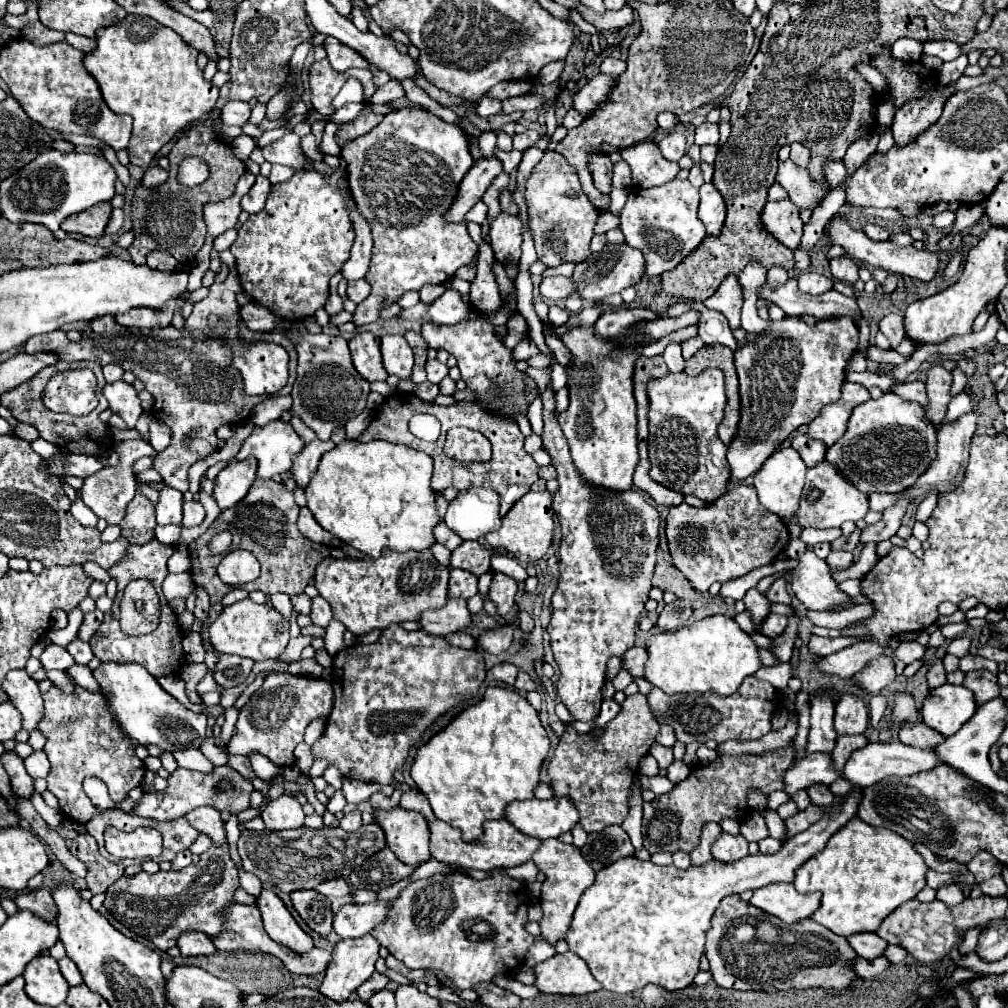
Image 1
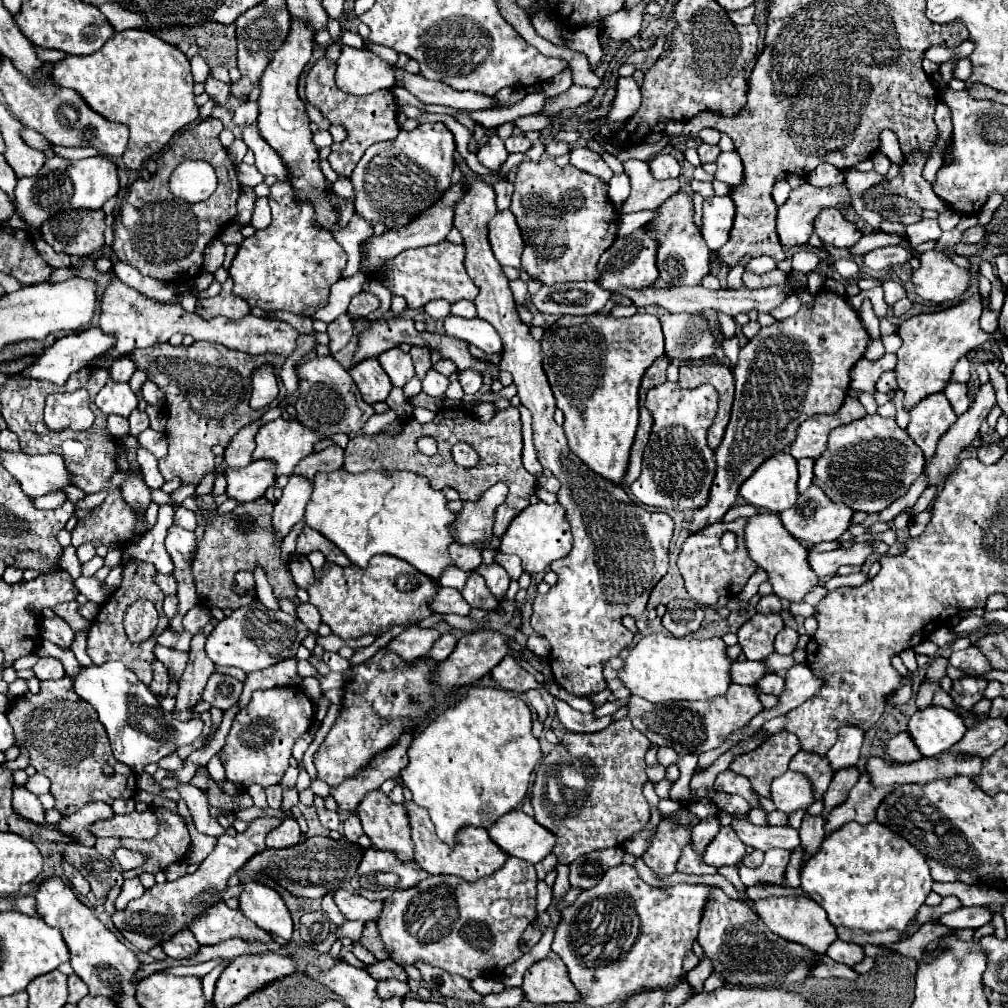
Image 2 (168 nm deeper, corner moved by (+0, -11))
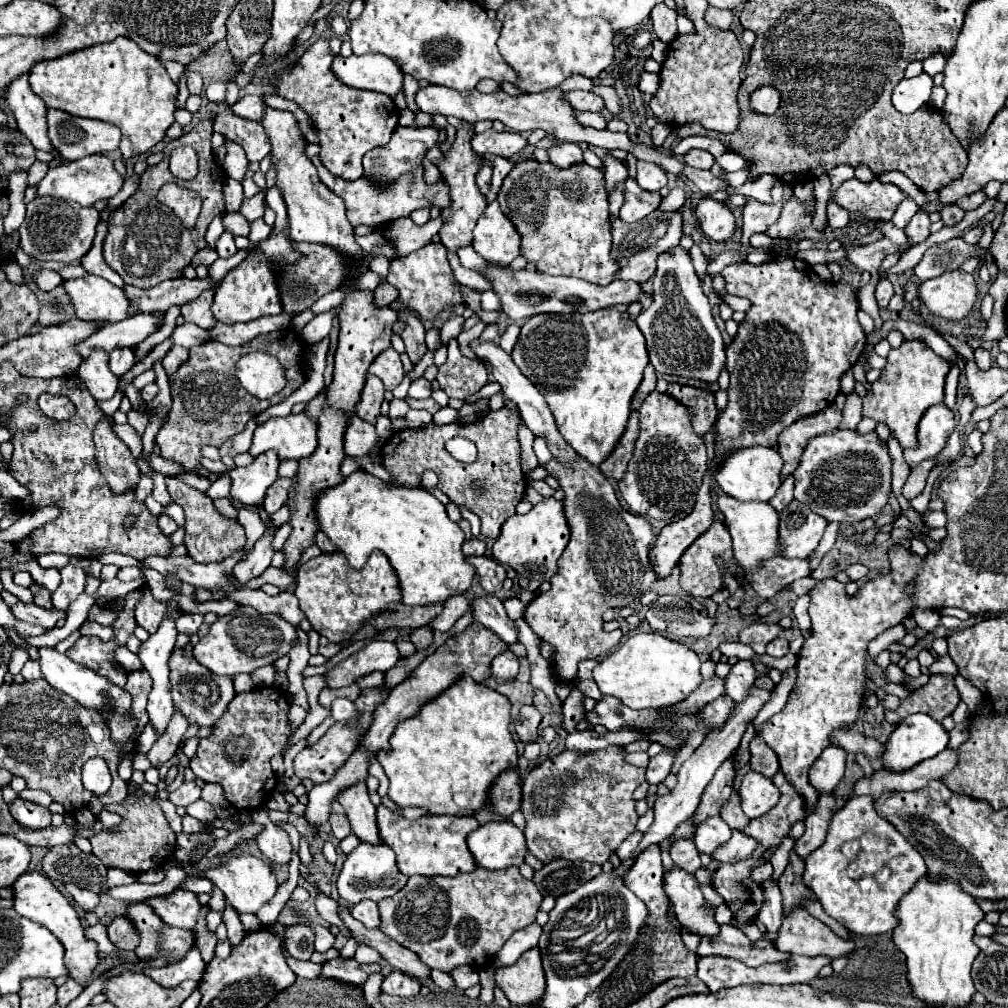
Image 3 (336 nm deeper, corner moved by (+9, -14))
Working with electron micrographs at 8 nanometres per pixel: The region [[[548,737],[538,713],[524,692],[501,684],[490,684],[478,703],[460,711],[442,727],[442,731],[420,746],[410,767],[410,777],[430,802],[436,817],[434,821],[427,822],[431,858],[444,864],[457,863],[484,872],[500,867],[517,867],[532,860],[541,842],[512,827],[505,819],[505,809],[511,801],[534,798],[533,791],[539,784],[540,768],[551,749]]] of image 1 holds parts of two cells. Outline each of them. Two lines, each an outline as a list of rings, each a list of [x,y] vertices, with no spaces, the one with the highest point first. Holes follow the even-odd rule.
[[[490,684],[478,703],[460,711],[442,727],[442,731],[420,746],[410,767],[410,777],[430,802],[435,817],[458,829],[463,841],[474,841],[482,837],[484,822],[505,818],[506,805],[511,801],[534,798],[533,791],[539,784],[540,768],[551,749],[548,737],[538,713],[524,692],[501,684]]]
[[[506,819],[489,820],[483,823],[483,835],[474,841],[466,842],[461,839],[458,829],[453,829],[445,821],[427,822],[430,832],[430,854],[435,861],[444,864],[460,864],[463,867],[478,871],[489,872],[495,868],[512,868],[532,860],[532,855],[538,850],[539,840],[528,837],[512,827]]]

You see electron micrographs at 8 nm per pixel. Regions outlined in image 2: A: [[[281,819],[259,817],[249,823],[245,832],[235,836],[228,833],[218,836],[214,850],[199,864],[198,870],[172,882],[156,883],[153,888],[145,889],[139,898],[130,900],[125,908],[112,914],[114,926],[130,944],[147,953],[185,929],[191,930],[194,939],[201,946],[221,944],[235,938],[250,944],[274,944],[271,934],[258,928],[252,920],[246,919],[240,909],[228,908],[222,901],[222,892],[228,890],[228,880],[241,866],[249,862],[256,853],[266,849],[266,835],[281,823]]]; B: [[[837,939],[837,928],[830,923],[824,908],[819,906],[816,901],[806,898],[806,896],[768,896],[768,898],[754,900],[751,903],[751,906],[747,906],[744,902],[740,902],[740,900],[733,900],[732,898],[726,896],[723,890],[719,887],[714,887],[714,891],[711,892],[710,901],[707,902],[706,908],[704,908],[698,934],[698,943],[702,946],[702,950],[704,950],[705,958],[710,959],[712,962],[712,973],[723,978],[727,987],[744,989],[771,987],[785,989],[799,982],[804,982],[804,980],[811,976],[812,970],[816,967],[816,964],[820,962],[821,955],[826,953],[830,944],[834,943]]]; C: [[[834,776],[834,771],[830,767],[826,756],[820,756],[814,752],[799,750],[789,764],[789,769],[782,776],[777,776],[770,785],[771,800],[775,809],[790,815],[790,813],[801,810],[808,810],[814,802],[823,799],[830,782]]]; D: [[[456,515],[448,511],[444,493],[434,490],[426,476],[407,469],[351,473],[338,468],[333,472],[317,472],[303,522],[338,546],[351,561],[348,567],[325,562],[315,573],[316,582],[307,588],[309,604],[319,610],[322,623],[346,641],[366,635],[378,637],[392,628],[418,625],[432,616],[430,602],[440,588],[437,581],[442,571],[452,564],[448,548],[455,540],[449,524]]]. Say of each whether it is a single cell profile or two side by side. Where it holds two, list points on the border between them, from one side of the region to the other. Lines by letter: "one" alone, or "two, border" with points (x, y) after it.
A: two, border (221, 901), (211, 906), (189, 928)
B: two, border (751, 906), (751, 909), (772, 931), (786, 939), (802, 943), (820, 955)
C: two, border (788, 769), (801, 771), (807, 777), (813, 786), (813, 795), (817, 799)
D: two, border (351, 564), (353, 563), (365, 568), (374, 555), (385, 553), (404, 559), (436, 582)

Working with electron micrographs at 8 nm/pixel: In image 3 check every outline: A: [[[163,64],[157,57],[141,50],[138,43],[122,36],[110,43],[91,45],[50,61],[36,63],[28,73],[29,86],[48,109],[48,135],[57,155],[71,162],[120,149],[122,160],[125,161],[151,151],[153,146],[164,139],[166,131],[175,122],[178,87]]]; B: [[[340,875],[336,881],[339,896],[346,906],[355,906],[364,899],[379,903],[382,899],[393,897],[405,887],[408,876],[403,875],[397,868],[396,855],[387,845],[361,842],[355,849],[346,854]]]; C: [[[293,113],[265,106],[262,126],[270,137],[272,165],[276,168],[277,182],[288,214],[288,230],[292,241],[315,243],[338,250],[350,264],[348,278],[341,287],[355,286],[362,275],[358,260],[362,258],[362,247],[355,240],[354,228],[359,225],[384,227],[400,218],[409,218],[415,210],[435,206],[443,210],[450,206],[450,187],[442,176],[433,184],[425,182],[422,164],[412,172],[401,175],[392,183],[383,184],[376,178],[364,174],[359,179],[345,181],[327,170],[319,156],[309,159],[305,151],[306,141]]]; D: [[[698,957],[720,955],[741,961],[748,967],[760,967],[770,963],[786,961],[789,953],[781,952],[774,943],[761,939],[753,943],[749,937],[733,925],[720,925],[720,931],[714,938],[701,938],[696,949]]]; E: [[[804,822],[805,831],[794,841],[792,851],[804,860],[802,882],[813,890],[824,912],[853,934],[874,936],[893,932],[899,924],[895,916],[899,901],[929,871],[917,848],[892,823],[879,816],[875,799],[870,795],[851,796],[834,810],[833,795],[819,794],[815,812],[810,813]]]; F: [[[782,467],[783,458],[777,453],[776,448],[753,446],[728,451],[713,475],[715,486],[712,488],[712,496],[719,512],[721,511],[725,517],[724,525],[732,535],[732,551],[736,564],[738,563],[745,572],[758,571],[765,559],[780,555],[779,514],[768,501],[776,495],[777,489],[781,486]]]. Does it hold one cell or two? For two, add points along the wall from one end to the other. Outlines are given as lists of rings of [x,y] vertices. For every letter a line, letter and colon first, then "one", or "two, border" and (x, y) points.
A: two, border (48, 110), (51, 107), (58, 108), (74, 116), (114, 124), (121, 135), (119, 148)
B: one
C: two, border (310, 159), (318, 178), (342, 198), (346, 219), (354, 227)
D: one
E: two, border (834, 810), (828, 820), (824, 841), (803, 859)
F: two, border (715, 485), (726, 494), (730, 494), (741, 501), (767, 502)

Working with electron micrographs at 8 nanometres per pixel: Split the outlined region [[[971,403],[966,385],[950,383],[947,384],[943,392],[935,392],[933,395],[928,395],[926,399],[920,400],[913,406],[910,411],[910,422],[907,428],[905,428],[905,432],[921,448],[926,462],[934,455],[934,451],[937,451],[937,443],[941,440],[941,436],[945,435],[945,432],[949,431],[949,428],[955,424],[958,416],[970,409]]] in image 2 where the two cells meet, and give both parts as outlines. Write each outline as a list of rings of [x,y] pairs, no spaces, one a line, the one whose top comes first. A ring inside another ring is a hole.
[[[947,384],[946,389],[943,390],[946,398],[952,405],[952,410],[956,413],[956,416],[961,416],[964,412],[970,409],[972,403],[969,393],[967,393],[967,387],[964,384]]]
[[[935,392],[913,406],[905,432],[921,448],[925,461],[928,462],[934,451],[937,451],[941,436],[949,431],[956,419],[958,416],[944,392]]]

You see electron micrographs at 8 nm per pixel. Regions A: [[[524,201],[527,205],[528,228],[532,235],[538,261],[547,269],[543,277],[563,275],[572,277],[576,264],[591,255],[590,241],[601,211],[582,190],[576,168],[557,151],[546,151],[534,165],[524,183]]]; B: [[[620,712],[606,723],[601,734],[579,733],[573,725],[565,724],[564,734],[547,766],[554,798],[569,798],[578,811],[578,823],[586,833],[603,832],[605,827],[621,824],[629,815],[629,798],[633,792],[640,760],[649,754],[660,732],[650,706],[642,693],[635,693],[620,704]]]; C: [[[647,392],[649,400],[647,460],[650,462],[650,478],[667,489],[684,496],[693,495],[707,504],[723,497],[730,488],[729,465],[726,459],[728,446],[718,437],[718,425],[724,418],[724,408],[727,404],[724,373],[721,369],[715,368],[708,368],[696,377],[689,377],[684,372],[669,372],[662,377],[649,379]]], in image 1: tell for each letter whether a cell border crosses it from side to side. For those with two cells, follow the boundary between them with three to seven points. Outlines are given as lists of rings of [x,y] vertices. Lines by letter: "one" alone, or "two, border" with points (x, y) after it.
A: two, border (576, 263), (562, 262), (554, 267), (547, 268)
B: one
C: one

